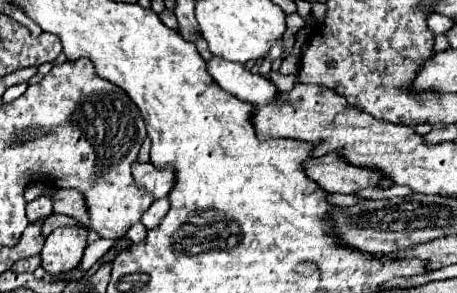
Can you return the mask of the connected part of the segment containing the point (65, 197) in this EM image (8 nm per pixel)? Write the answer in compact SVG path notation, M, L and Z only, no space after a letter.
M67 188L67 190L51 190L51 192L53 192L53 208L57 214L71 216L83 226L89 226L87 204L83 200L83 194L79 194L79 190Z

